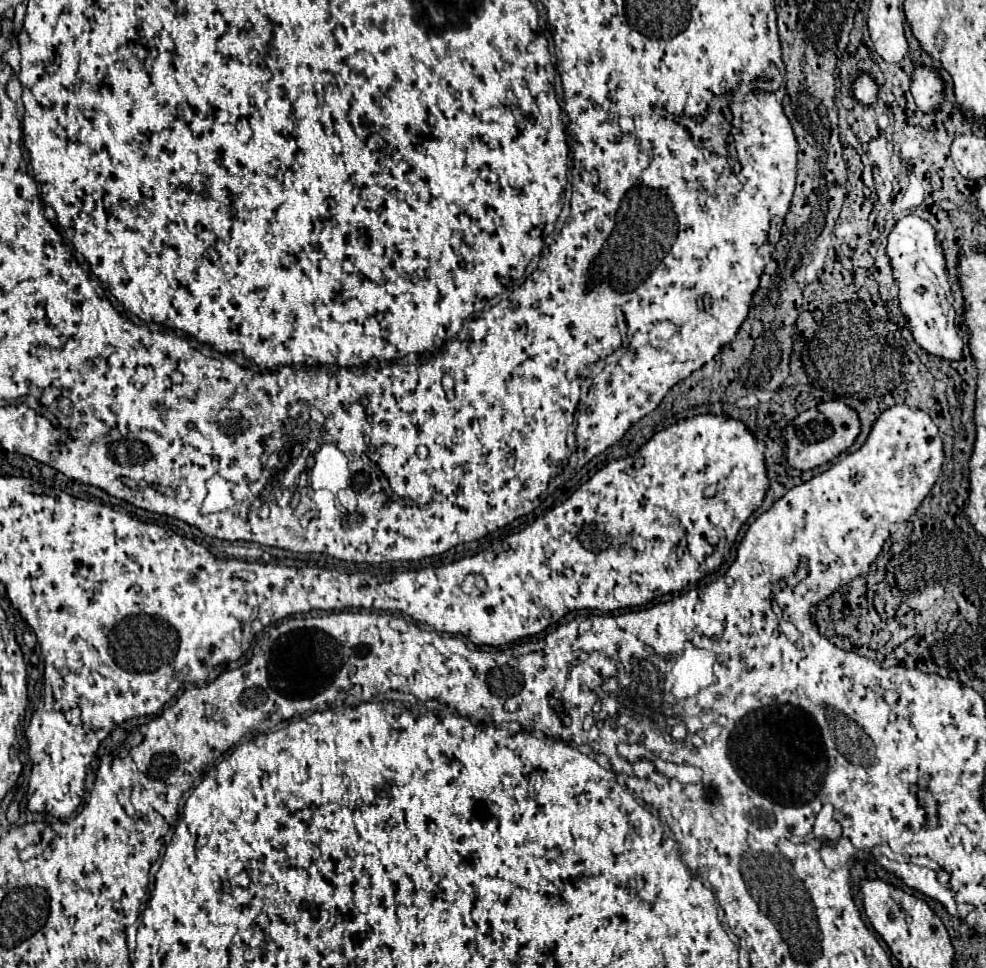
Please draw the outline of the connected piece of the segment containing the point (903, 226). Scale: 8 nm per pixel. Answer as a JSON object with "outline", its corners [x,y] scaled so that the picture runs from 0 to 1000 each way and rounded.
{"outline":[[[928,222],[912,226],[902,243],[900,263],[904,265],[906,284],[912,294],[914,321],[924,336],[928,354],[932,354],[942,367],[973,373],[977,369],[977,350],[971,346],[967,334],[967,301],[962,294],[958,265],[954,261],[954,251],[950,247],[948,235]]]}

